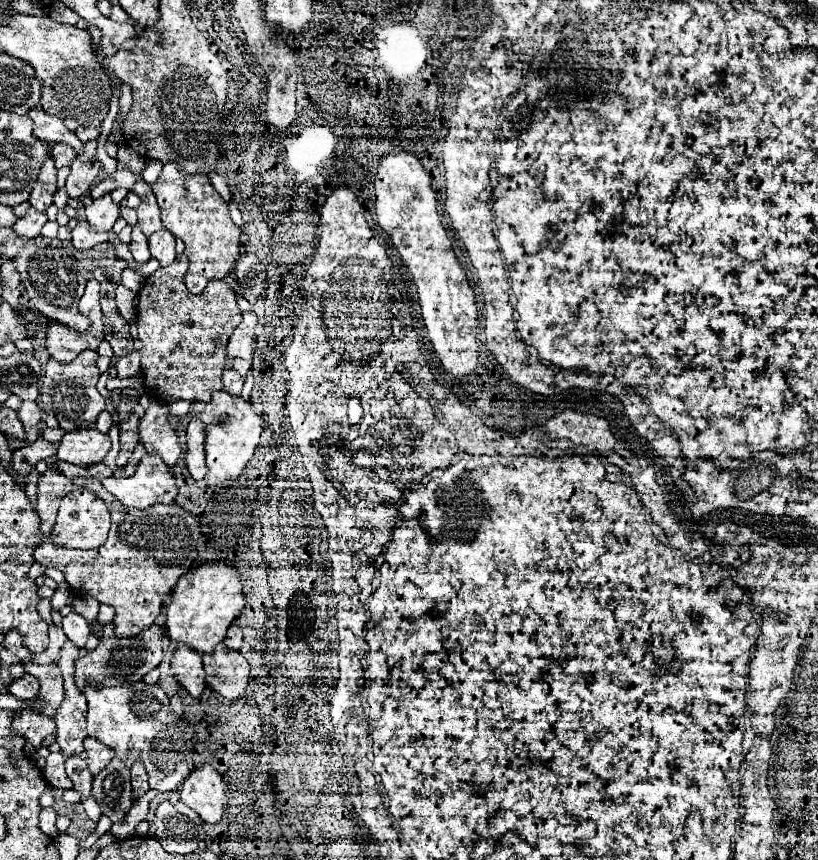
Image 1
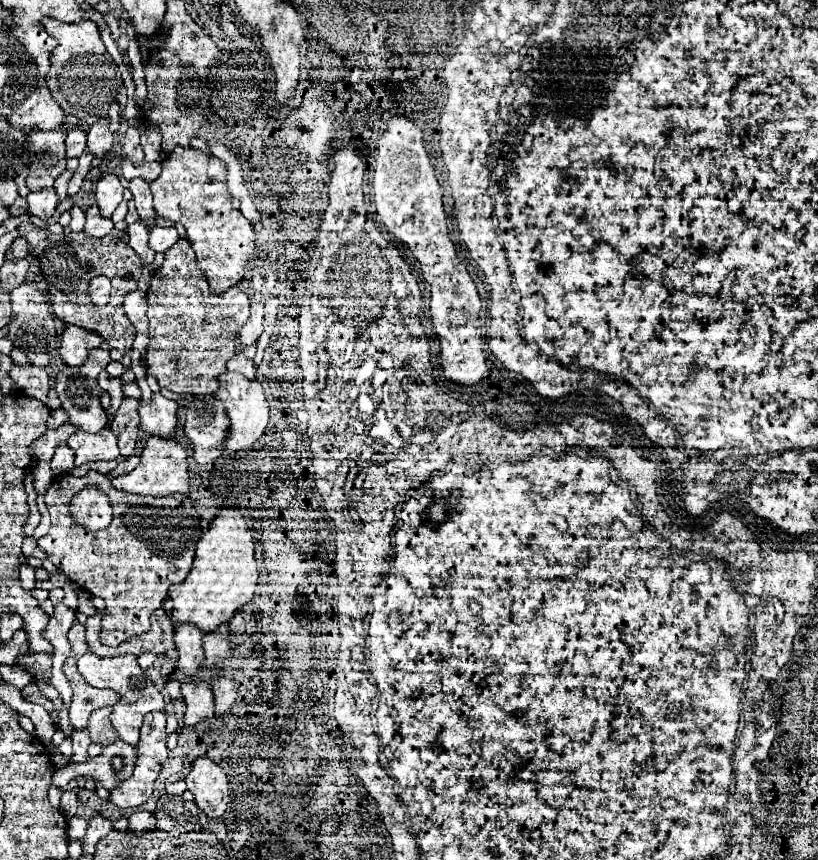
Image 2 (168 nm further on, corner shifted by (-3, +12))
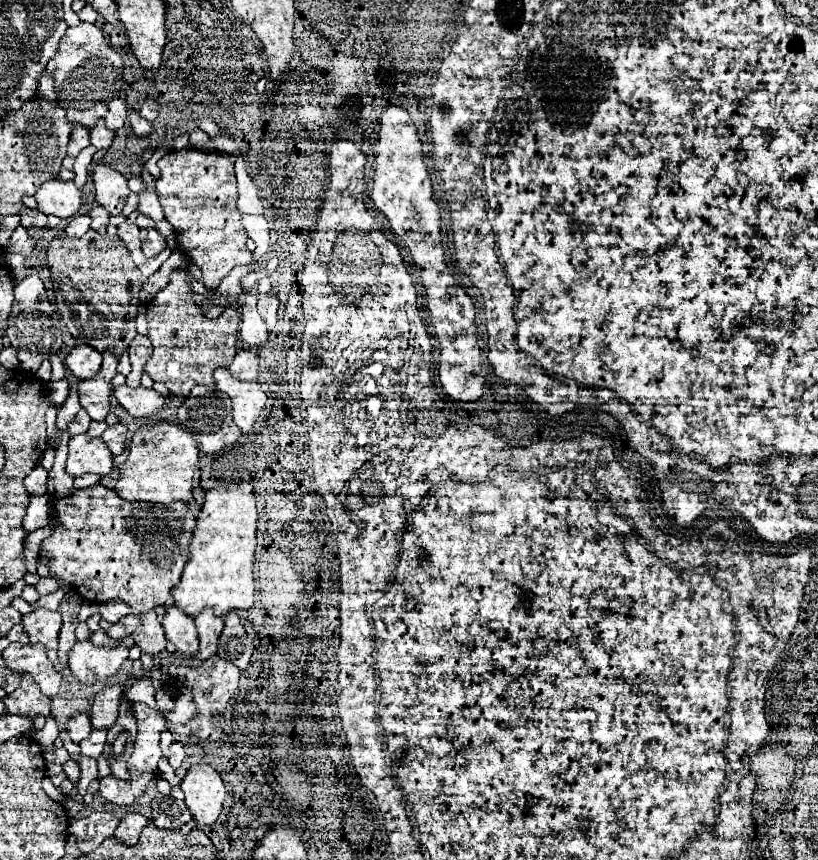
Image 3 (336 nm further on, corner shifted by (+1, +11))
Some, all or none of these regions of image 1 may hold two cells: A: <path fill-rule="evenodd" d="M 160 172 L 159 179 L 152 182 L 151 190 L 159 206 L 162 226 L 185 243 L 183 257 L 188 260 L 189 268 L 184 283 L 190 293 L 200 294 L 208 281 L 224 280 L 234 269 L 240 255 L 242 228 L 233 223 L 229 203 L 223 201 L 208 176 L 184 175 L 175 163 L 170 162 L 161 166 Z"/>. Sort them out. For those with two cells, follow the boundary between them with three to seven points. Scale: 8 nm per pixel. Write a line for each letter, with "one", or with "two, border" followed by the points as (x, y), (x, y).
A: one

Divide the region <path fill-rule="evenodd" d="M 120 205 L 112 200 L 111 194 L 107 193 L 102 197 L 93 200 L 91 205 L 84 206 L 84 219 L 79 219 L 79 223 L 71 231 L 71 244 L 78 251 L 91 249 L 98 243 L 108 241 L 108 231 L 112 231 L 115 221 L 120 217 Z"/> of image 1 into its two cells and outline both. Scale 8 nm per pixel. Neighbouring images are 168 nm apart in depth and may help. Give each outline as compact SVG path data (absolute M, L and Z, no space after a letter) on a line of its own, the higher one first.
M111 194L93 200L91 205L84 206L84 219L89 222L92 232L112 231L115 221L120 217L120 205L112 200Z
M79 219L79 223L71 231L71 244L78 251L91 249L98 243L108 241L108 232L92 232L89 228L89 222L85 219Z

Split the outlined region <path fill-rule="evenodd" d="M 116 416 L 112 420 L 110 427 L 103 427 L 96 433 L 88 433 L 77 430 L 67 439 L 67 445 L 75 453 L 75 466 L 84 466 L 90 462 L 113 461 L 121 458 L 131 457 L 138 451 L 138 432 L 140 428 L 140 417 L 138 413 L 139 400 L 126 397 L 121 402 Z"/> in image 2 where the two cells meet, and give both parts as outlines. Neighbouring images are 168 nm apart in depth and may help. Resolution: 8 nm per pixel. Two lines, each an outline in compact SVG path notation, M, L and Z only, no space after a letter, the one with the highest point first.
M126 397L121 404L109 428L117 437L120 457L126 458L138 451L138 432L141 430L138 413L139 400Z
M103 427L96 433L77 430L67 439L67 445L74 450L76 467L120 457L117 437L109 427Z

